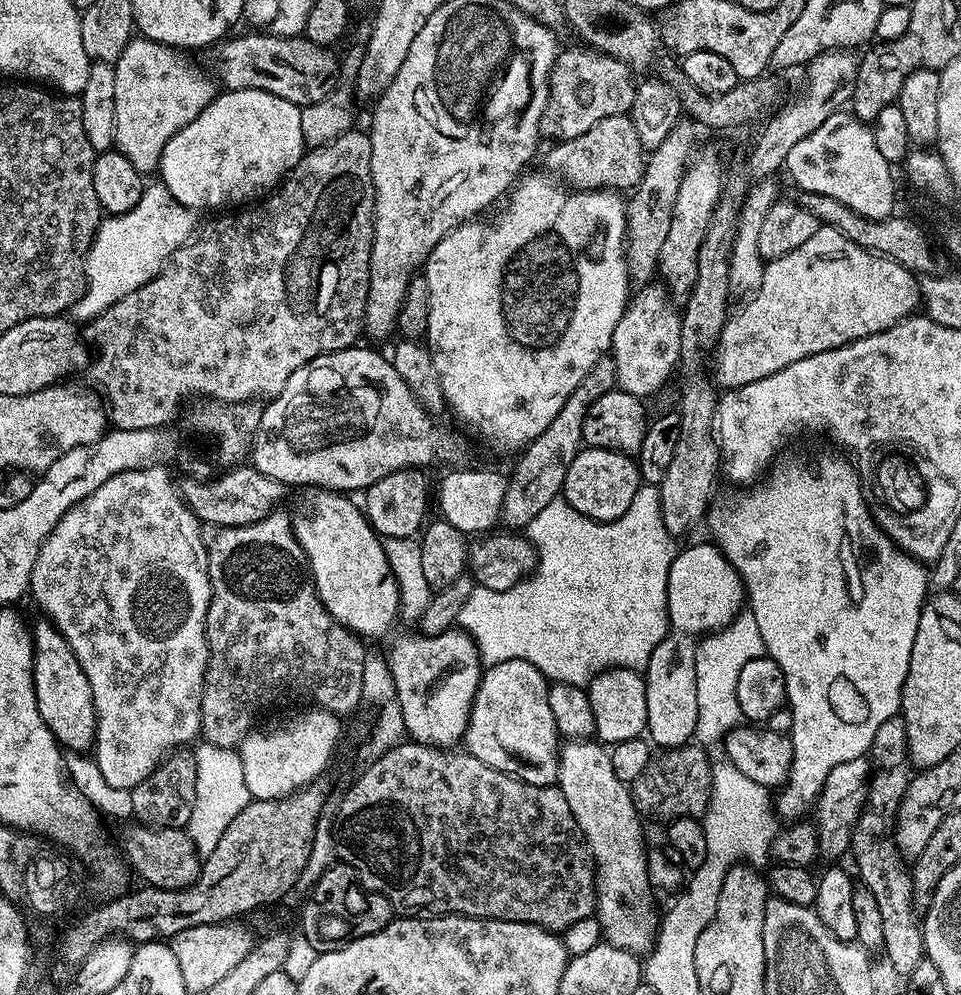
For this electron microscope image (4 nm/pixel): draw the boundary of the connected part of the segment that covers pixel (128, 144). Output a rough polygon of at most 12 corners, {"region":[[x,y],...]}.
{"region":[[166,44],[114,65],[115,147],[141,174],[217,85]]}

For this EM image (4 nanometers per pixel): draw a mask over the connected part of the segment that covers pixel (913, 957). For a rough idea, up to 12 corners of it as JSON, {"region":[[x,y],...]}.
{"region":[[903,716],[870,749],[852,826],[859,883],[882,913],[883,955],[908,978],[926,958],[912,874],[892,837],[907,779]]}

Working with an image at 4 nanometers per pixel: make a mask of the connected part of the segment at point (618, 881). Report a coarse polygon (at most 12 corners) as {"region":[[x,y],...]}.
{"region":[[595,739],[556,784],[596,863],[594,920],[638,957],[656,943],[649,851],[629,785]]}

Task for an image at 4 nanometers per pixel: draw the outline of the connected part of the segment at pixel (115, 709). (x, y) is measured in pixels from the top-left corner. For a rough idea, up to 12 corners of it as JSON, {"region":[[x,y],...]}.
{"region":[[167,467],[66,510],[30,596],[106,782],[200,736],[208,550]]}

